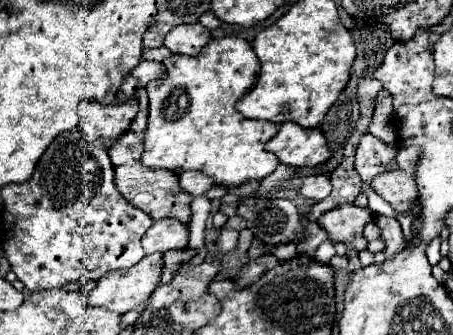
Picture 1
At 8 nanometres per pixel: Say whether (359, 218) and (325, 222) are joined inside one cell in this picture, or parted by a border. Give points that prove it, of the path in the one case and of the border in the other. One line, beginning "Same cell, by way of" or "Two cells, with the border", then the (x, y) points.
Same cell, by way of (340, 228)

